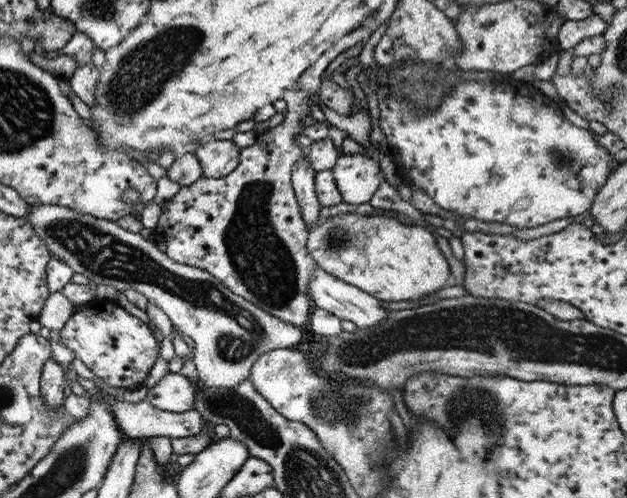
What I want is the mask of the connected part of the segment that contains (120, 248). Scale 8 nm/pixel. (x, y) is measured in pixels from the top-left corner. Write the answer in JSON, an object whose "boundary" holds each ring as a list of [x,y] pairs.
{"boundary":[[[29,204],[29,212],[25,216],[32,226],[35,235],[45,243],[50,254],[72,268],[73,272],[82,274],[89,282],[107,284],[117,291],[133,289],[145,295],[147,302],[152,302],[169,318],[173,328],[193,340],[192,361],[196,370],[197,386],[207,389],[233,389],[239,382],[247,380],[250,368],[257,357],[269,350],[289,349],[299,344],[301,330],[299,326],[291,326],[261,308],[247,302],[244,298],[233,294],[219,279],[205,270],[173,262],[155,245],[143,238],[139,233],[127,232],[115,221],[93,218],[87,214],[73,212],[64,206]]]}

